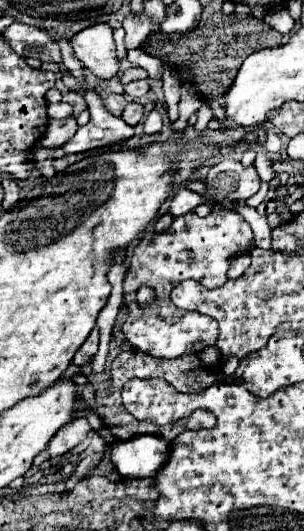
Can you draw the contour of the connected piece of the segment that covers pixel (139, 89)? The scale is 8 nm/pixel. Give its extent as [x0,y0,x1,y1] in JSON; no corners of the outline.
[124,80,150,98]

